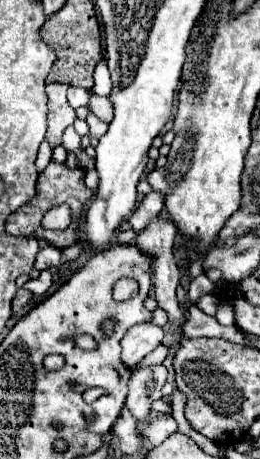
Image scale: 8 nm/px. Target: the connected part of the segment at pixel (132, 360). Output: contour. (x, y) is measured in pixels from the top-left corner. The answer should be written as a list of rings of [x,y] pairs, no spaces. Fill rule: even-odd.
[[[136,324],[136,326],[132,326],[120,342],[122,362],[126,362],[126,366],[132,368],[146,354],[150,354],[158,344],[162,344],[162,340],[164,340],[164,330],[156,324]]]

